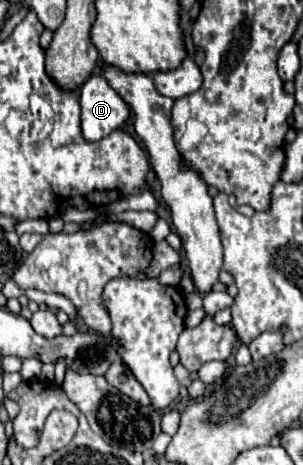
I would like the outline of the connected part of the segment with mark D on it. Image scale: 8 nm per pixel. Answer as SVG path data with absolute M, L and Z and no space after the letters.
M91 75L79 87L79 103L81 103L81 129L87 141L99 141L107 137L113 129L119 129L129 117L129 105L119 97L119 93L107 83L103 75Z

